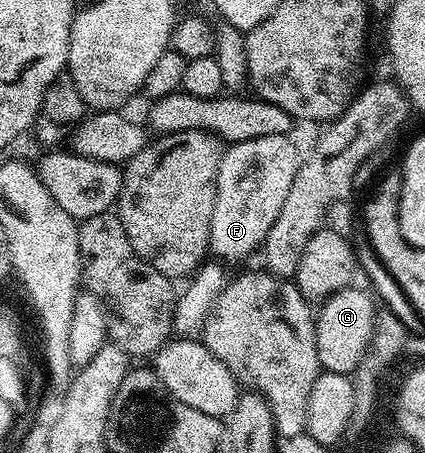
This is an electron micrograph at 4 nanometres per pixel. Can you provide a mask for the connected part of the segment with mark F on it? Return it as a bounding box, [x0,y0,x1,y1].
[210,135,300,262]

